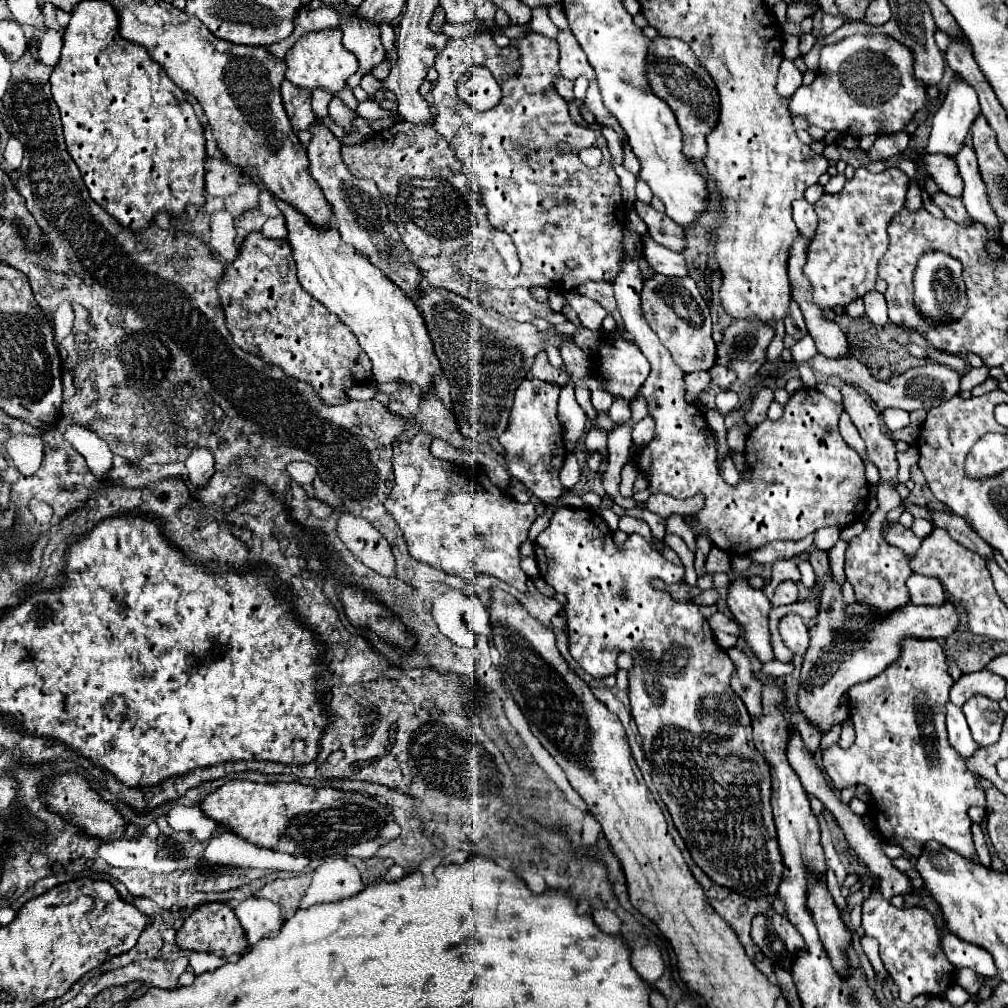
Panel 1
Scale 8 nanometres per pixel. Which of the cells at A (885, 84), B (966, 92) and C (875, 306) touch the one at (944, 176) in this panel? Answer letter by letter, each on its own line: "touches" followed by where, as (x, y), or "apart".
A: apart
B: touches (939, 153)
C: apart

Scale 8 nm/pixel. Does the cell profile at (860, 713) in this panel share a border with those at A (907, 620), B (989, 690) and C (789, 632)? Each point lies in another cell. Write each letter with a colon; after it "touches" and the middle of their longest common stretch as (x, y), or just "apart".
A: touches (895, 658)
B: touches (950, 690)
C: apart

